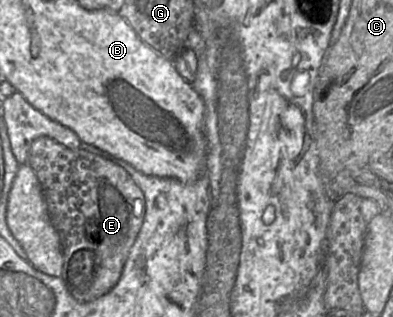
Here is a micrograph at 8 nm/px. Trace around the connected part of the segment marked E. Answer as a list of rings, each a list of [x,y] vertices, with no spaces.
[[[50,137],[32,143],[28,164],[39,179],[51,223],[60,237],[64,259],[60,277],[77,301],[94,301],[121,277],[143,223],[143,193],[119,165],[83,149],[71,150]]]

